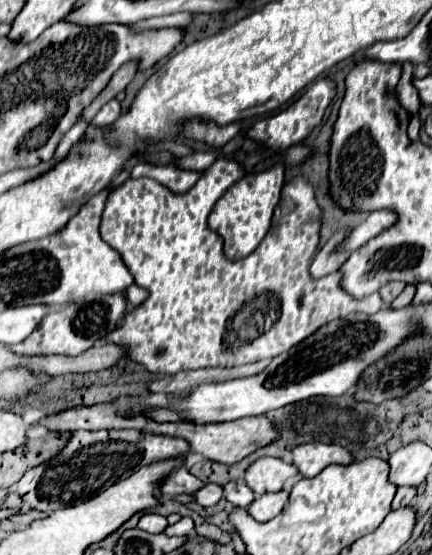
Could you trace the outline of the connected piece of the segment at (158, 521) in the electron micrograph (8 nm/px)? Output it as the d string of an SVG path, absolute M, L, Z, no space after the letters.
M143 514L137 528L149 534L161 534L167 528L167 518L159 514Z

